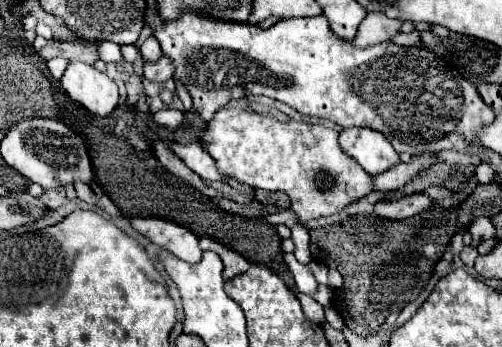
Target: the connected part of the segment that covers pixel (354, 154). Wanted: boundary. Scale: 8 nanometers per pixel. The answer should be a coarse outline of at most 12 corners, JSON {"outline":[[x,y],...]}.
{"outline":[[343,128],[339,144],[369,176],[401,162],[371,128]]}

